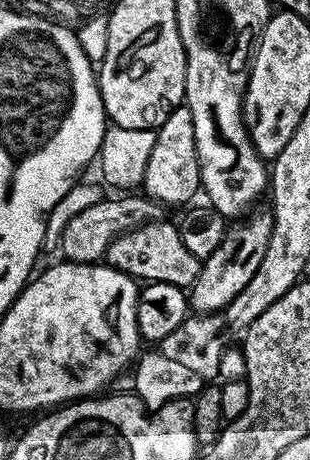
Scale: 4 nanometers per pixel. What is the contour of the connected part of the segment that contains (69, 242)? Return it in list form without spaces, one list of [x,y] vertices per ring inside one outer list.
[[[112,195],[107,201],[94,201],[74,213],[66,221],[62,229],[62,254],[67,261],[75,261],[81,265],[98,263],[105,258],[108,247],[114,239],[124,235],[129,229],[145,225],[147,221],[156,221],[160,217],[158,202],[145,195]]]

